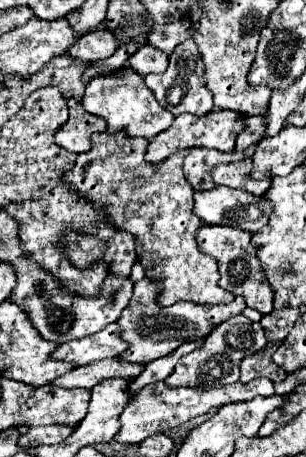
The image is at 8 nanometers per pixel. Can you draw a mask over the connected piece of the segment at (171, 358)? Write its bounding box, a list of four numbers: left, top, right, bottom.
[129,341,203,397]

